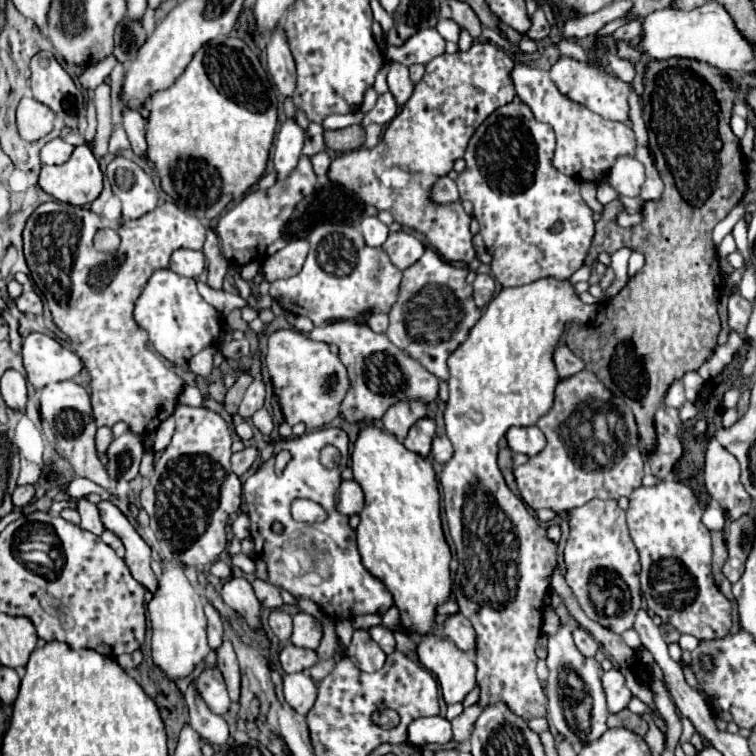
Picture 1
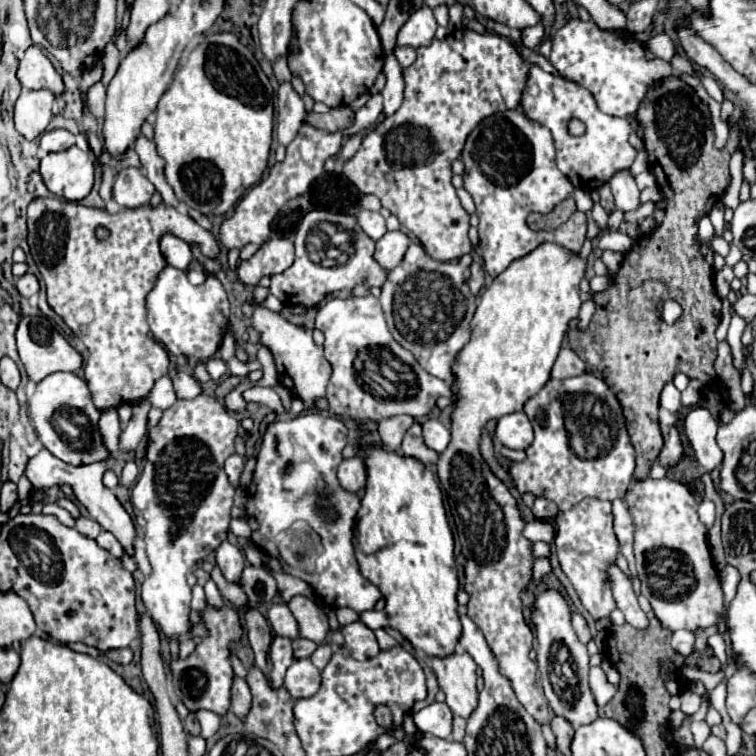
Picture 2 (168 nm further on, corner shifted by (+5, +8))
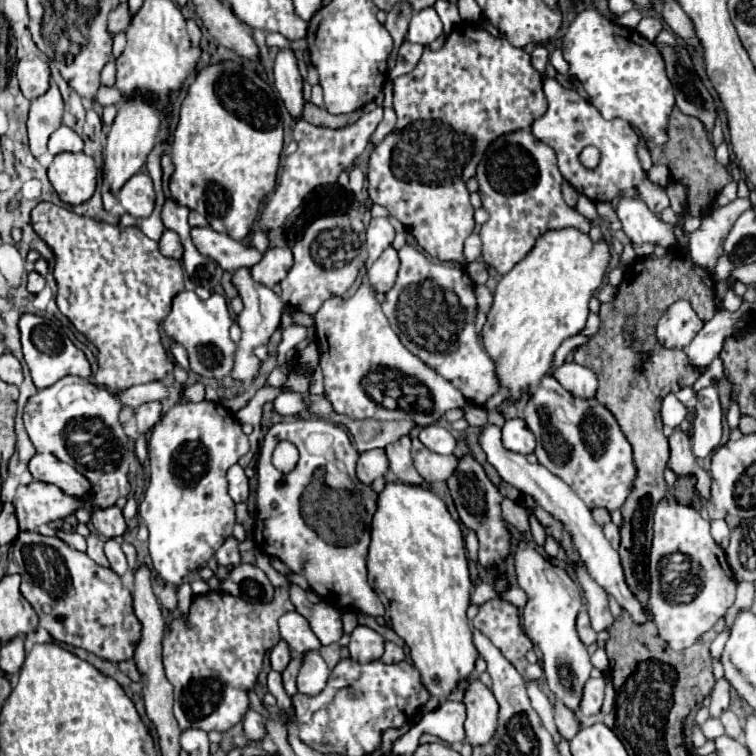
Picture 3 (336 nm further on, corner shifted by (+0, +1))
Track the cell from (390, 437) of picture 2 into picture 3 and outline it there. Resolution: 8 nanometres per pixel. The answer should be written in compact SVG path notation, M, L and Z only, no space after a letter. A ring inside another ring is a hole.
M402 437L402 439L398 439L386 447L386 453L390 459L390 469L394 471L398 481L402 481L406 485L418 485L418 487L430 489L430 485L418 475L418 471L412 465L410 445L412 445L410 437Z

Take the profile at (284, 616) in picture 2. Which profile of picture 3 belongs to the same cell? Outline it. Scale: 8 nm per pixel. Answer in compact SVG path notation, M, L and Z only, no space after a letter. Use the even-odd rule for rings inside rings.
M296 611L286 613L280 617L280 637L290 645L292 651L296 653L306 653L312 649L320 649L322 643L314 635L310 623Z

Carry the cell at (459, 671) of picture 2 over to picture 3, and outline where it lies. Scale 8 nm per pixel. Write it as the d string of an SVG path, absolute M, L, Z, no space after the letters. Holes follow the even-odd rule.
M472 679L464 703L468 709L464 723L466 741L472 747L486 745L494 735L494 727L498 725L498 701L486 685L482 685L478 679Z

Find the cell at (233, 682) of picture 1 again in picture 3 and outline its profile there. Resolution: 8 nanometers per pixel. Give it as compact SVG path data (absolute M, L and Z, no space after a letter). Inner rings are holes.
M248 711L244 717L244 733L250 741L262 741L266 737L266 725L264 725L264 717L256 711Z

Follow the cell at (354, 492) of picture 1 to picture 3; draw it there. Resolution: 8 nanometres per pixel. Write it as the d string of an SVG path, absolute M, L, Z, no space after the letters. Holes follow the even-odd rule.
M370 449L364 451L358 459L358 467L356 467L356 475L362 483L370 485L374 479L384 477L388 471L388 459L386 459L386 451L384 449Z

